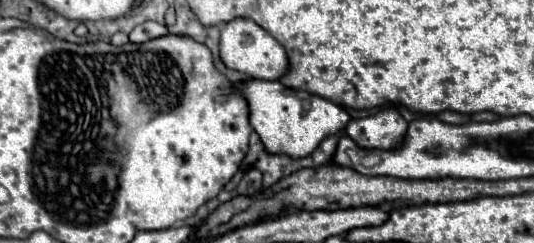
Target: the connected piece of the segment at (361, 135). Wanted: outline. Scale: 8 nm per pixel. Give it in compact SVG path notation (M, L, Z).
M387 107L365 119L353 119L347 125L347 135L365 149L397 147L405 137L407 121L395 107Z

